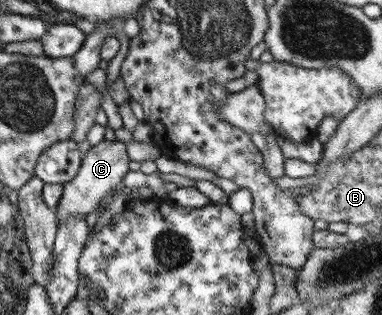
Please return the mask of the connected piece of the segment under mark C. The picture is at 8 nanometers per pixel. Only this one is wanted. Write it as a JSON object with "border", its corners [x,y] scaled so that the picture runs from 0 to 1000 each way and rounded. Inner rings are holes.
{"border":[[[270,441],[251,460],[223,476],[220,498],[209,508],[209,524],[196,559],[165,587],[160,635],[144,663],[144,721],[154,724],[175,695],[191,683],[223,689],[241,667],[254,663],[275,644],[275,625],[301,603],[301,594],[319,578],[319,565],[335,543],[332,514],[338,502],[322,451],[304,441],[283,448]]]}

